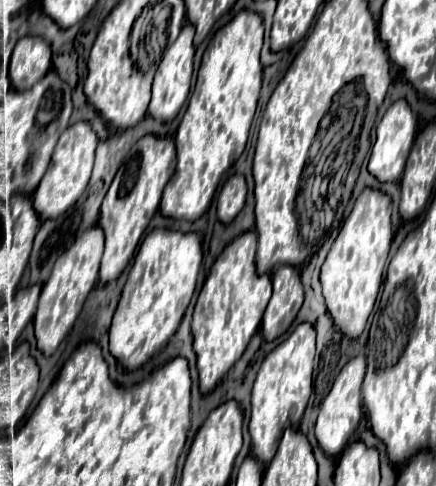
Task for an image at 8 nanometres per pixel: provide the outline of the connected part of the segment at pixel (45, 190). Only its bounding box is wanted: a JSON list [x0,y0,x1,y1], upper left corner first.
[32,121,98,219]

